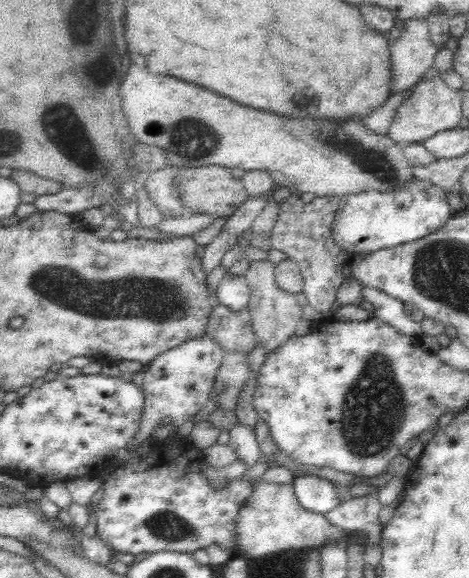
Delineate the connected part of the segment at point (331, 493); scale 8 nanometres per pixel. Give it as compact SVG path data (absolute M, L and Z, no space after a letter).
M298 475L293 478L292 489L299 506L309 512L324 514L341 504L337 490L324 478Z

